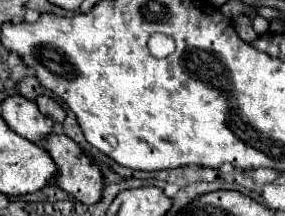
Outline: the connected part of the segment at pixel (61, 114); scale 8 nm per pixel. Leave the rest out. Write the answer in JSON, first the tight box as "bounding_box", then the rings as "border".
{"bounding_box":[35,95,65,131],"border":[[[39,95],[39,97],[35,99],[35,103],[37,103],[39,111],[53,121],[55,131],[59,131],[63,119],[65,119],[65,109],[63,109],[55,99],[51,99],[51,97],[47,97],[47,95]]]}

